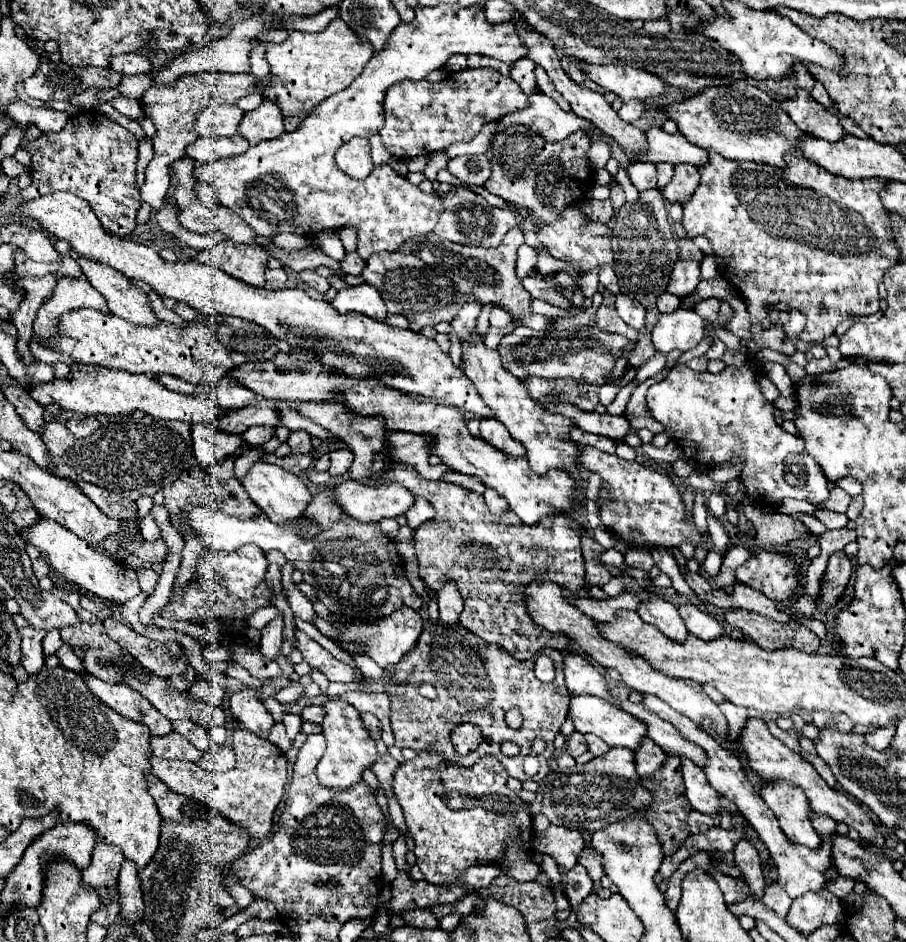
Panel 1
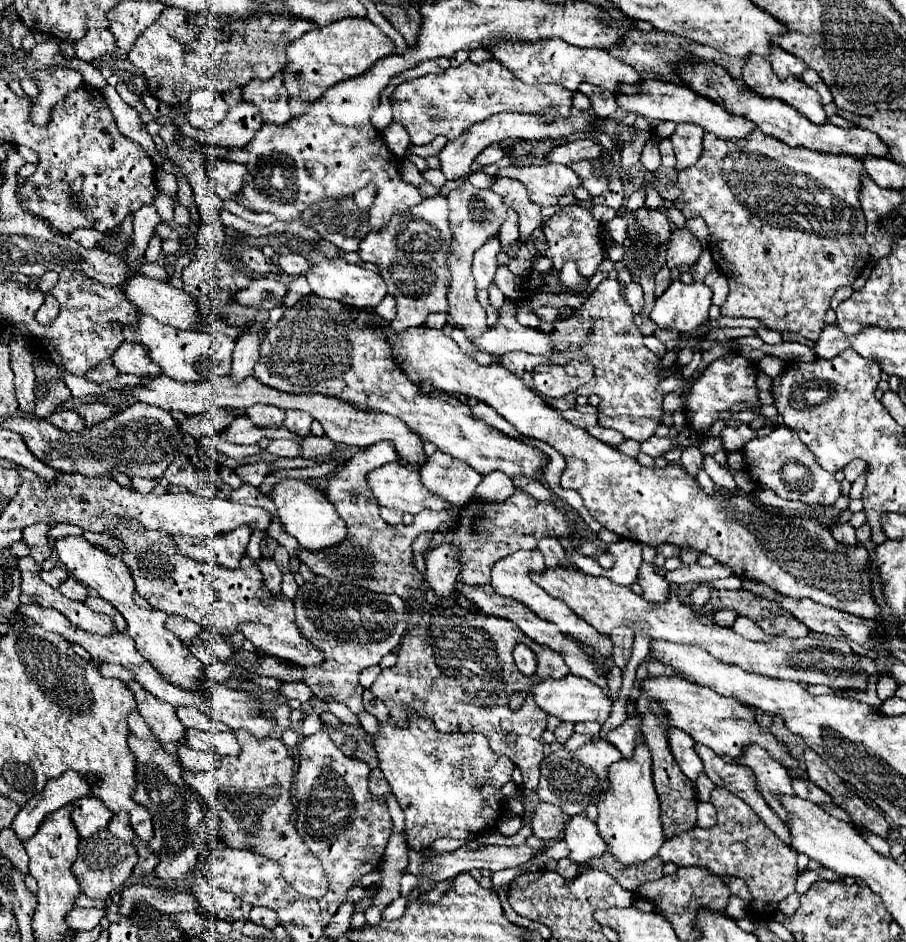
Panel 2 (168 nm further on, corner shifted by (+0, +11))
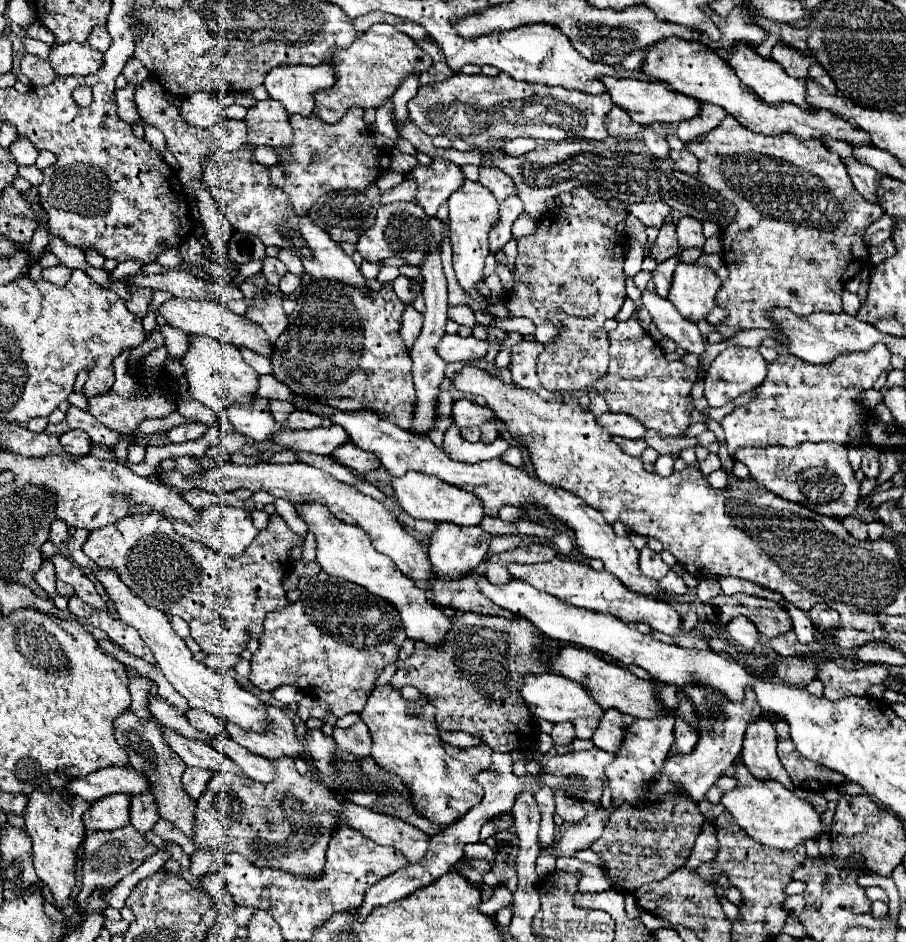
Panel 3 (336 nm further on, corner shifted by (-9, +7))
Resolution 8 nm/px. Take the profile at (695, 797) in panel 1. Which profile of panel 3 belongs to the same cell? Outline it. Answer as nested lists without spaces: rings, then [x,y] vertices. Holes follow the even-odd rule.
[[[681,718],[675,720],[673,736],[675,736],[675,744],[673,744],[673,748],[671,748],[671,754],[691,752],[691,750],[695,748],[695,744],[697,744],[697,738],[699,738],[699,734],[695,732],[695,728],[693,728],[689,722],[681,720]]]

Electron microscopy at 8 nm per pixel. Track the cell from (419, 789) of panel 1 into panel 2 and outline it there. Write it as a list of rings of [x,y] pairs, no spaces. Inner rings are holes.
[[[412,716],[408,728],[402,730],[396,728],[390,718],[386,724],[380,724],[380,734],[374,736],[374,750],[378,754],[380,770],[404,810],[406,836],[412,850],[428,848],[434,838],[472,840],[482,832],[494,830],[496,818],[506,816],[506,798],[502,794],[502,786],[494,784],[494,780],[512,780],[510,774],[514,764],[508,758],[498,756],[482,734],[442,734],[436,730],[432,720],[424,720],[420,716]]]

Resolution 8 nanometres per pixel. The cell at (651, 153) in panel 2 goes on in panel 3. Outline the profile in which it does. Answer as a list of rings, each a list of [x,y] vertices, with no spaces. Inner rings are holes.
[[[645,126],[643,128],[643,136],[641,136],[643,144],[649,148],[649,152],[655,156],[655,158],[665,158],[669,154],[669,144],[665,140],[665,136],[659,136],[651,130],[651,126]]]

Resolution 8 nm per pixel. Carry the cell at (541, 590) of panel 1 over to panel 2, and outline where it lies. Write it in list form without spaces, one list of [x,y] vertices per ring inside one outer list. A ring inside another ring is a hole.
[[[518,550],[518,552],[514,552],[514,554],[510,554],[510,556],[506,556],[506,558],[502,558],[502,560],[498,560],[498,562],[494,564],[490,586],[492,586],[494,592],[498,592],[500,596],[510,596],[510,598],[522,602],[524,606],[528,606],[536,616],[554,622],[554,624],[560,628],[560,632],[564,632],[566,636],[574,638],[580,646],[590,648],[594,654],[604,656],[604,658],[612,656],[612,652],[614,652],[614,642],[612,642],[612,638],[610,638],[608,634],[600,634],[596,628],[588,626],[588,624],[586,624],[584,620],[580,620],[564,602],[552,598],[552,596],[546,594],[538,584],[532,582],[532,578],[530,578],[532,572],[542,574],[544,570],[546,570],[546,566],[544,566],[544,558],[542,558],[542,552],[540,552],[540,550],[530,550],[530,552]]]

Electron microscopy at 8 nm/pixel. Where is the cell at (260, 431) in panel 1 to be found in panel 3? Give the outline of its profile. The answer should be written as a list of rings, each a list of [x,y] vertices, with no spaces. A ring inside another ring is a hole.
[[[273,400],[273,402],[269,402],[269,408],[271,408],[271,414],[273,414],[275,420],[285,422],[287,416],[295,410],[295,404],[291,404],[291,402],[281,402],[281,400]]]

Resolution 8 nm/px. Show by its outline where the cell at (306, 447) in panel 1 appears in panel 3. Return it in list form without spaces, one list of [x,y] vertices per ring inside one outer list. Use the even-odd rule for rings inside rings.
[[[295,410],[289,416],[289,426],[293,430],[311,430],[311,428],[319,428],[321,426],[321,416],[309,412],[309,410]]]

